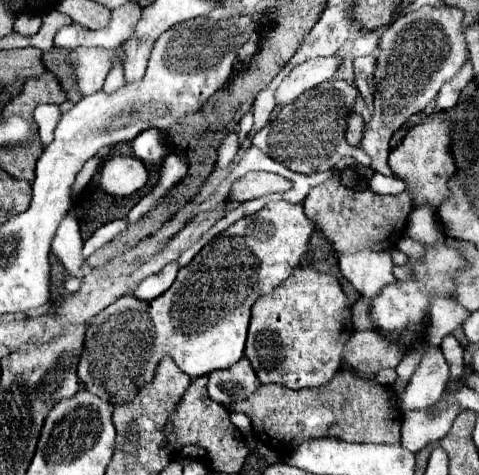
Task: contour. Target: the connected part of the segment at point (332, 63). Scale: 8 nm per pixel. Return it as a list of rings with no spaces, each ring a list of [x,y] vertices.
[[[328,56],[328,58],[312,58],[306,60],[304,64],[296,66],[286,80],[280,84],[280,88],[276,90],[276,102],[280,106],[294,102],[300,94],[304,94],[306,90],[318,86],[320,82],[326,82],[334,76],[334,72],[338,70],[338,66],[342,64],[340,56]]]

